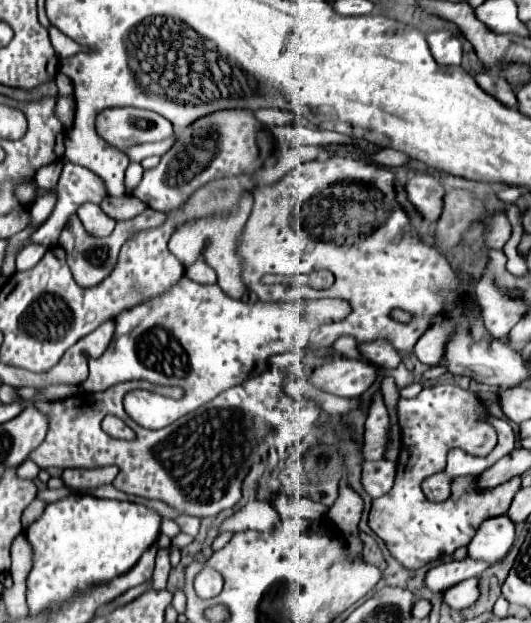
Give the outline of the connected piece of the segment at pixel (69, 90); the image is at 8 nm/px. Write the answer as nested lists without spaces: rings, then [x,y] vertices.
[[[59,73],[59,75],[55,77],[55,81],[57,81],[57,87],[59,87],[59,95],[73,97],[73,81],[71,81],[67,75]]]

